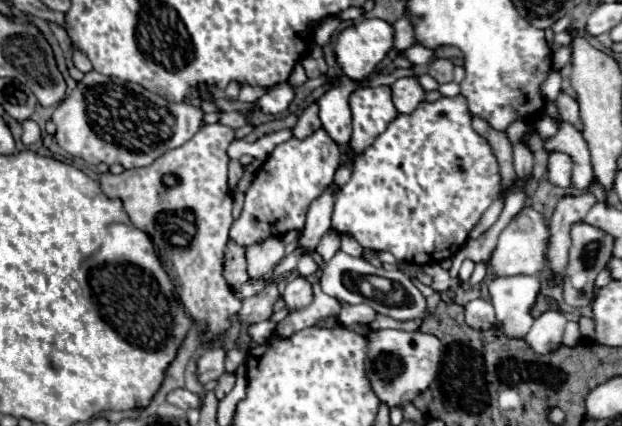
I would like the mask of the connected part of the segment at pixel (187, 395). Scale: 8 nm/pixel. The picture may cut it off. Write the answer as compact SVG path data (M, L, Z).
M185 388L171 390L167 394L167 402L173 404L173 406L177 406L177 408L181 408L181 410L189 410L189 408L195 408L195 406L199 408L201 406L201 398L197 394L193 394L193 392L185 390Z

